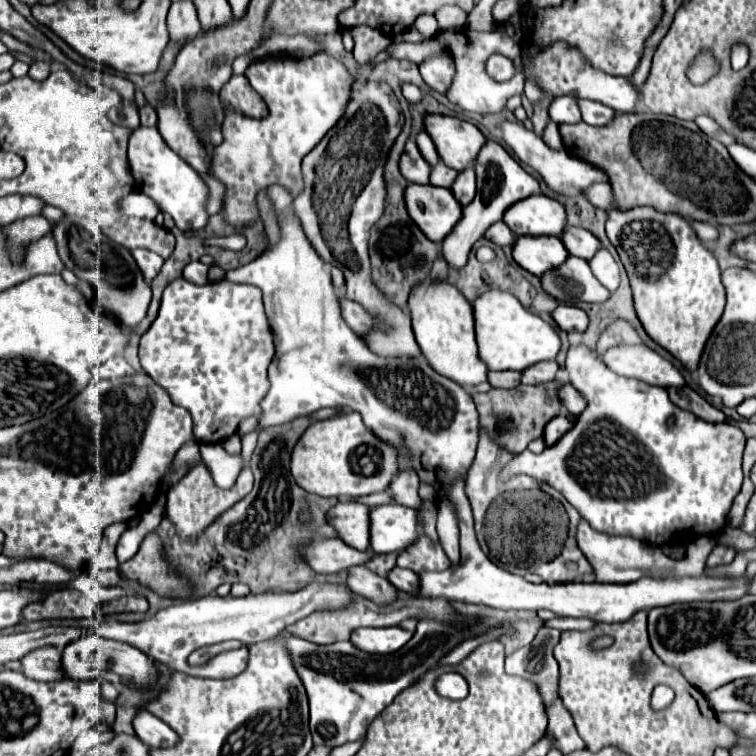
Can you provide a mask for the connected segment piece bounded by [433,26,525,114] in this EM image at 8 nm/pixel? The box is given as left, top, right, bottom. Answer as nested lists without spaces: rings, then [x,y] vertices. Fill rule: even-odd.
[[[457,26],[457,28],[447,28],[447,30],[439,30],[433,40],[437,40],[439,44],[443,44],[447,48],[447,52],[451,54],[451,58],[455,60],[455,78],[451,82],[451,90],[447,90],[447,98],[467,110],[467,112],[479,112],[479,114],[487,114],[487,112],[499,112],[505,108],[507,100],[513,94],[523,94],[523,84],[525,84],[525,76],[523,76],[523,62],[521,62],[521,48],[517,42],[509,40],[507,34],[501,32],[475,32],[475,30],[465,30],[465,26]],[[491,54],[503,54],[507,58],[511,58],[515,62],[517,74],[509,80],[509,82],[495,82],[487,76],[485,72],[485,60]]]

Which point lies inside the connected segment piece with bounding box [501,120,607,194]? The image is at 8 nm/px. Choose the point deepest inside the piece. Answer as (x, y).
(563, 173)

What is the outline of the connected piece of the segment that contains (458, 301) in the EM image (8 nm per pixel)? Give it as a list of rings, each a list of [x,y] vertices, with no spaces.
[[[425,282],[409,296],[409,310],[413,320],[415,340],[429,366],[441,376],[457,382],[463,388],[487,382],[487,364],[477,354],[473,306],[449,282]]]

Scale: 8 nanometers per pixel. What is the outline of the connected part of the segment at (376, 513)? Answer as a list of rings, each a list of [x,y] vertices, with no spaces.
[[[383,504],[371,512],[371,550],[403,552],[423,534],[419,514],[401,504]]]

